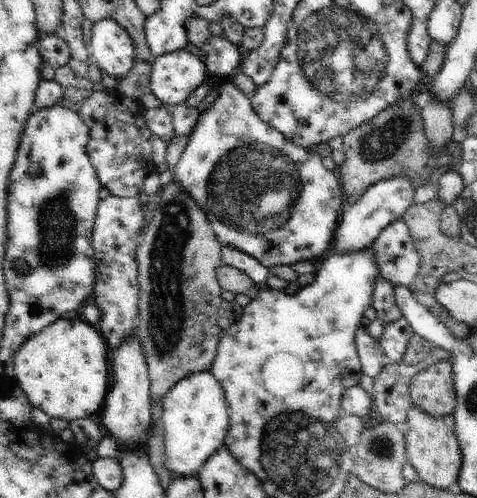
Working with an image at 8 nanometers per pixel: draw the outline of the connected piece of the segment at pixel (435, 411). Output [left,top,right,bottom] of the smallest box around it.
[409,360,455,418]

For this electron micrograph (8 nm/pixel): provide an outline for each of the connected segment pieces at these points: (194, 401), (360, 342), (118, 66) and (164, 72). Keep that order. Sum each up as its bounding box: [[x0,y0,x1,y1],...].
[[162,371,230,478],[355,323,391,377],[91,19,136,79],[151,49,208,105]]

